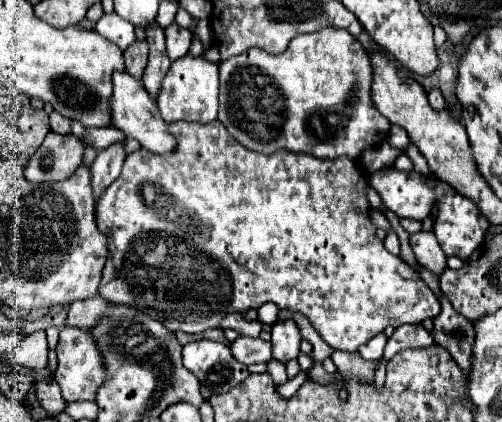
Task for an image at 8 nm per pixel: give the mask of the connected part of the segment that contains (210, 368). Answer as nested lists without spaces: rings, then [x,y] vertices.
[[[197,340],[183,346],[183,366],[197,376],[203,400],[235,388],[249,376],[247,366],[239,364],[225,344],[213,340]]]

